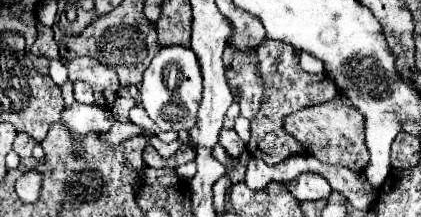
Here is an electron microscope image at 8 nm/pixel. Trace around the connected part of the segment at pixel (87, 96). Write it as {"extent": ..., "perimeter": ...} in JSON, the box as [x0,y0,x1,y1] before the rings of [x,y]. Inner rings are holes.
{"extent":[74,81,94,105],"perimeter":[[[74,81],[74,99],[78,103],[86,103],[86,105],[94,105],[94,93],[92,93],[92,87],[84,81]]]}

